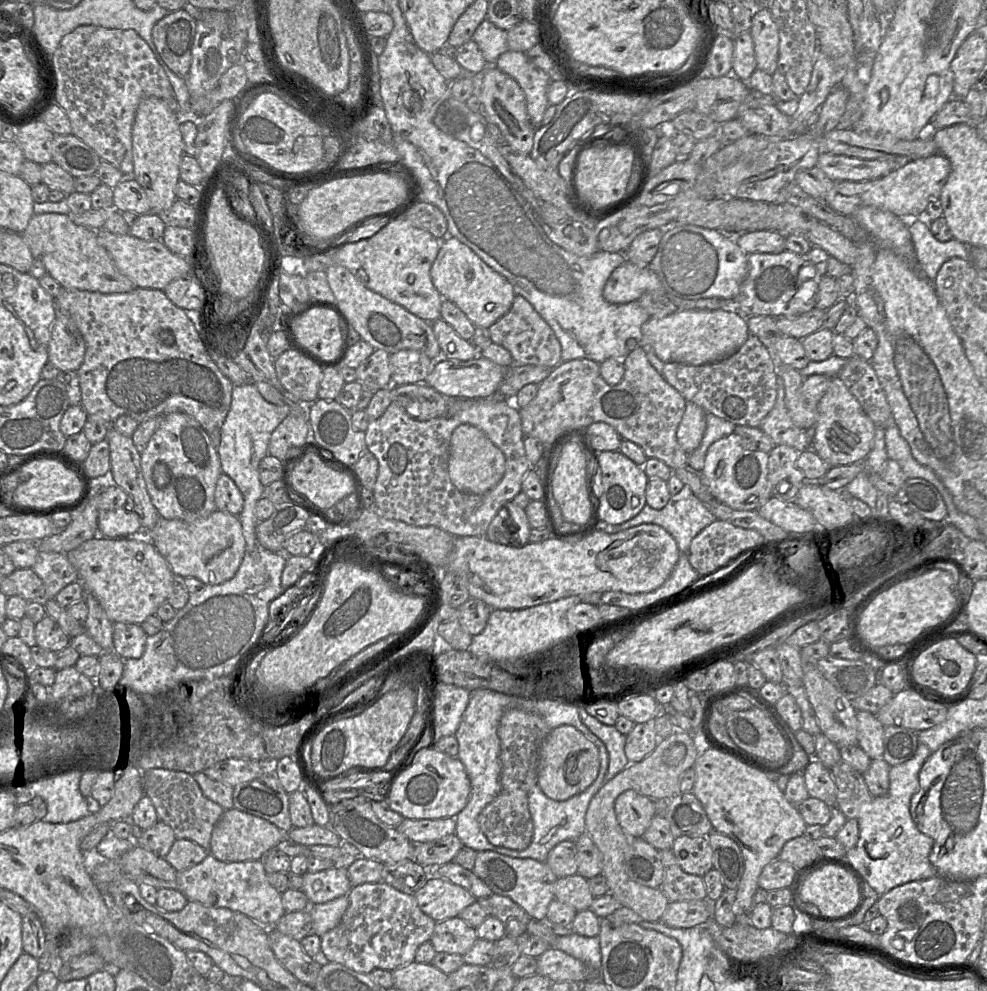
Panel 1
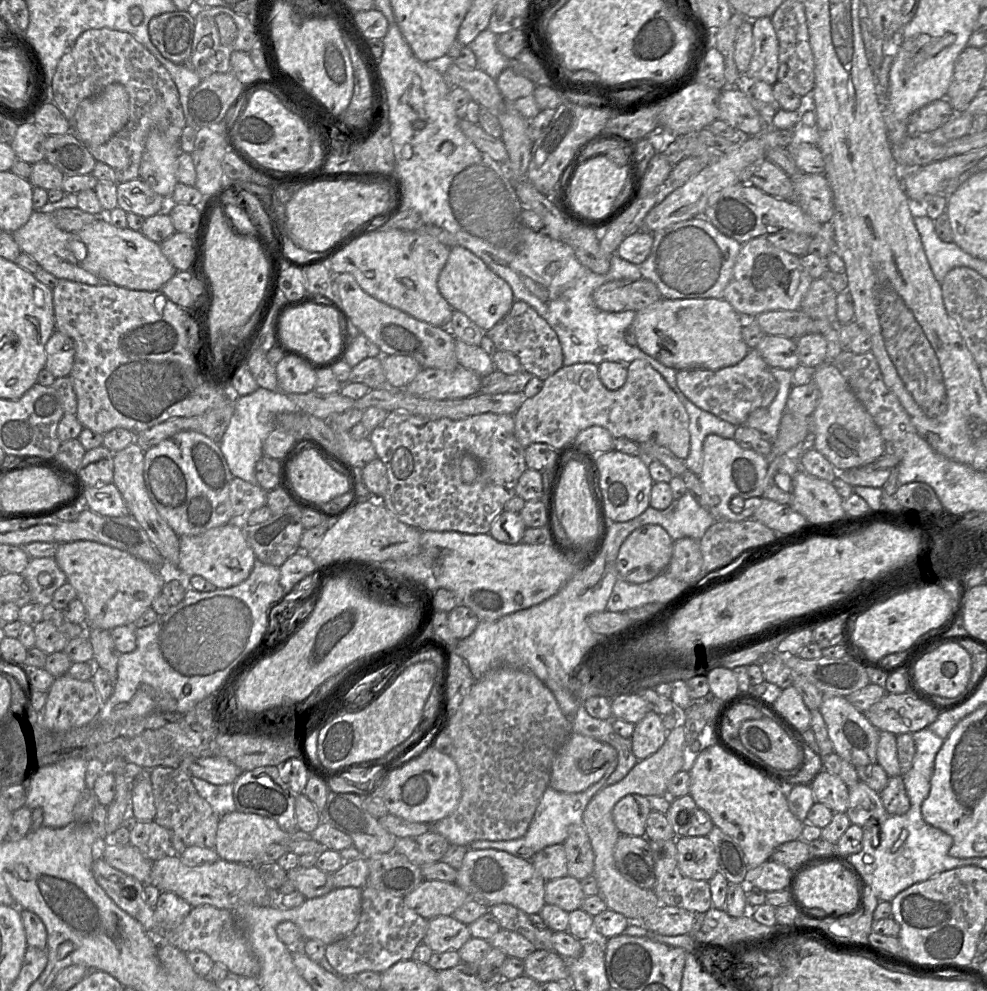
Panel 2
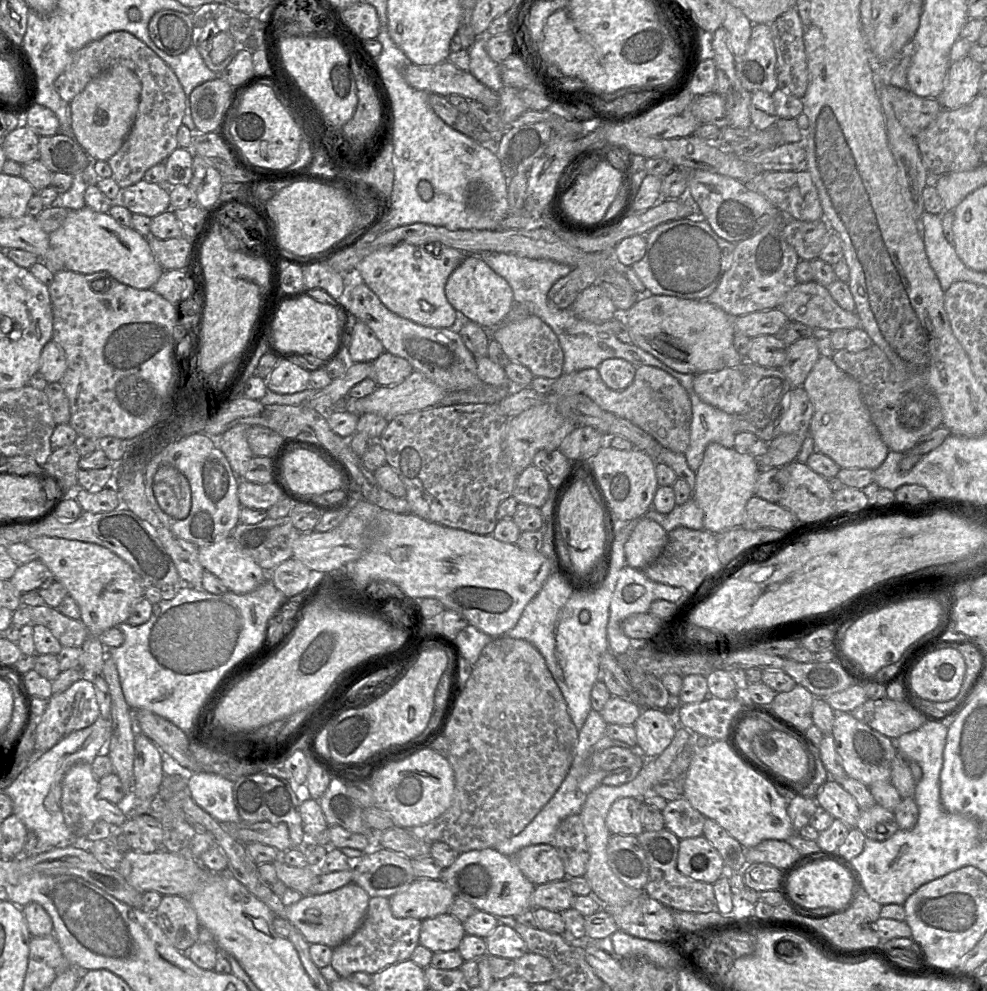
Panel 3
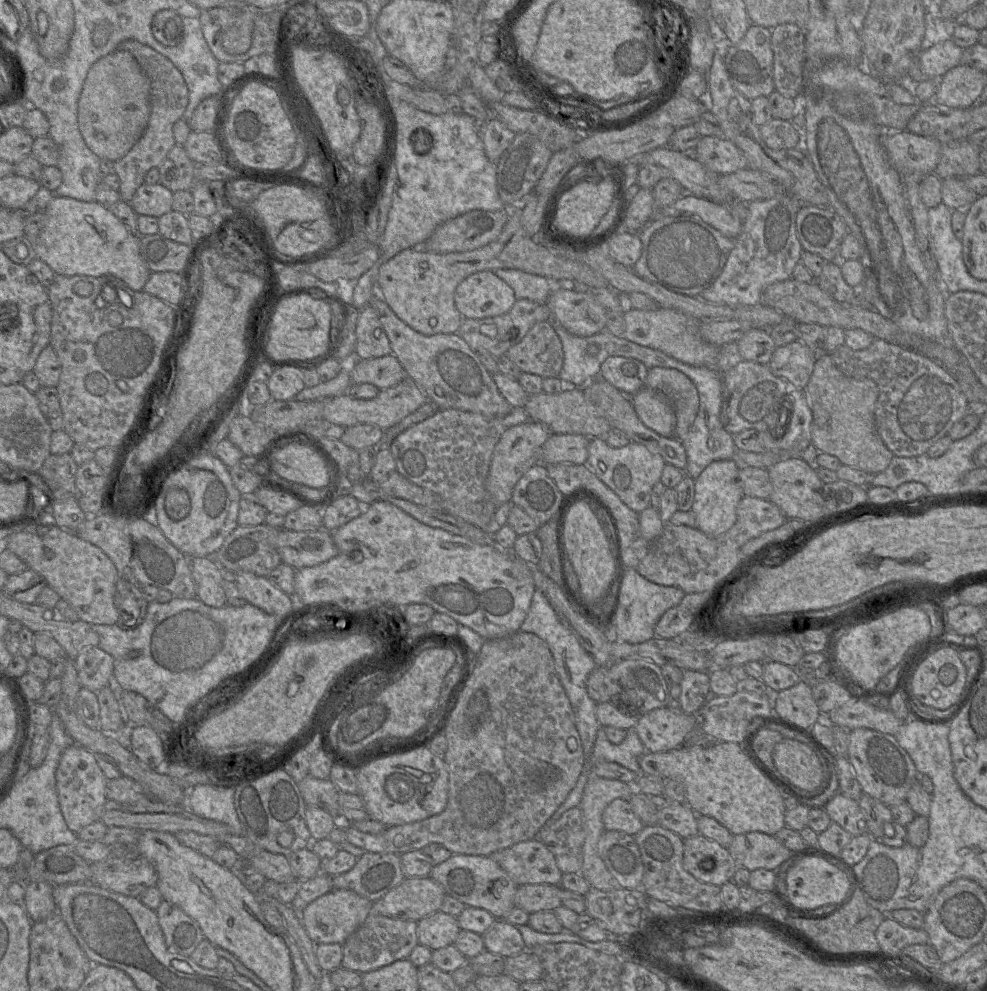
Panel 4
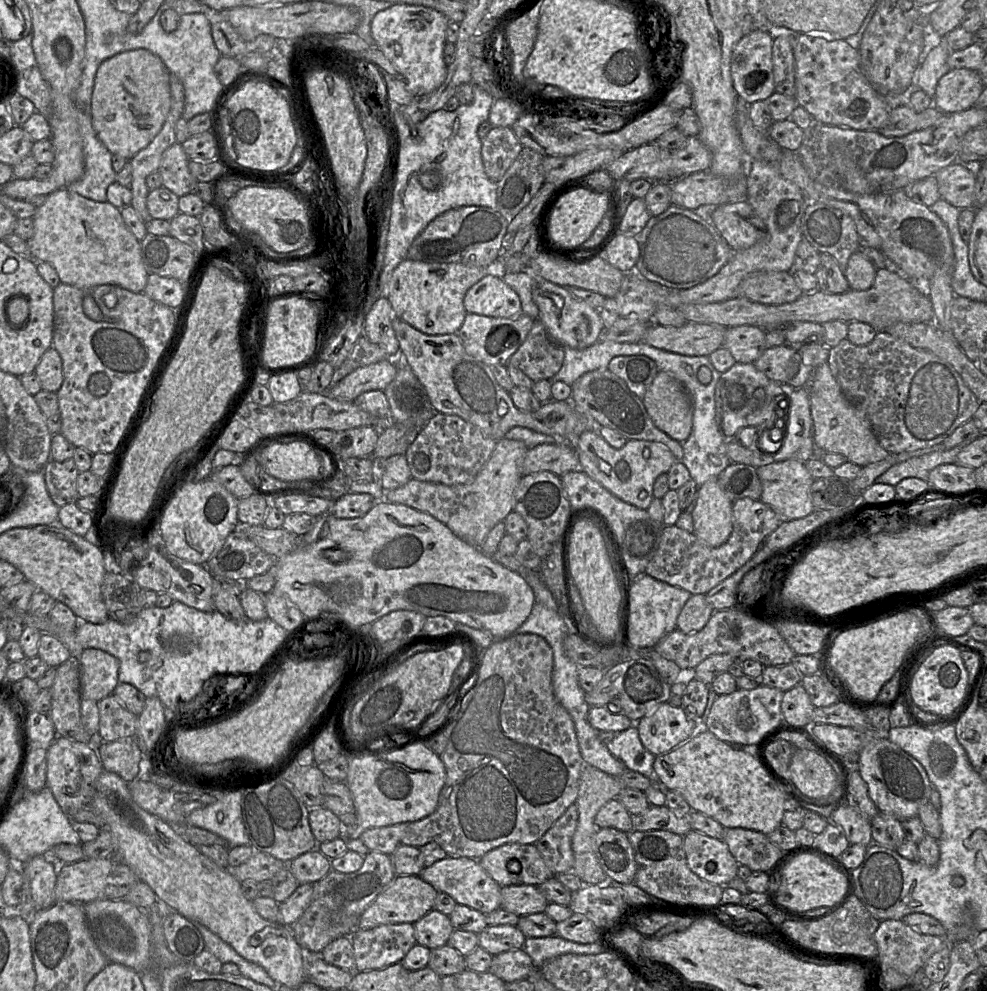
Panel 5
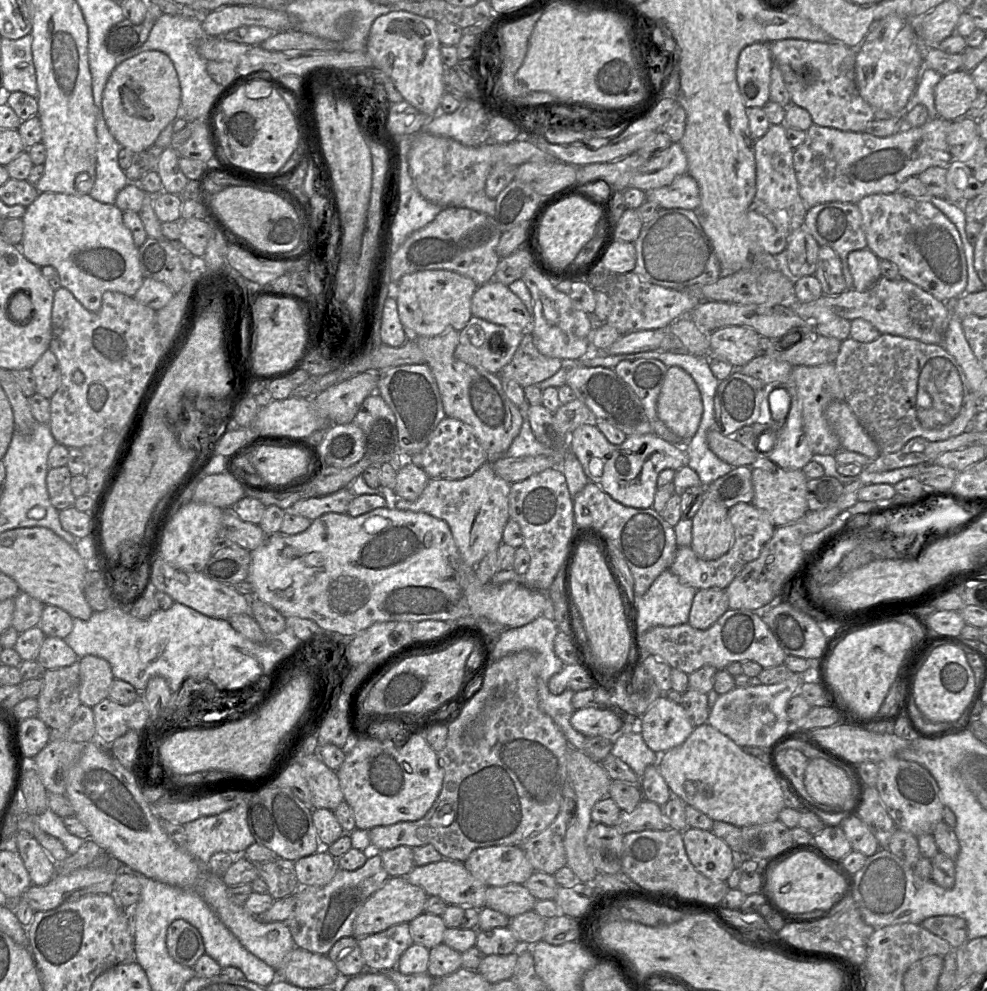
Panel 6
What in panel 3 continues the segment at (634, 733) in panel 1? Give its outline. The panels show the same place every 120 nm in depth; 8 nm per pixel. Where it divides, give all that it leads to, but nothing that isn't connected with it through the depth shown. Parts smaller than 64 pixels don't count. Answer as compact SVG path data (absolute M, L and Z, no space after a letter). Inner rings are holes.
M644 708L634 724L637 745L645 759L659 756L672 742L675 726L662 709Z

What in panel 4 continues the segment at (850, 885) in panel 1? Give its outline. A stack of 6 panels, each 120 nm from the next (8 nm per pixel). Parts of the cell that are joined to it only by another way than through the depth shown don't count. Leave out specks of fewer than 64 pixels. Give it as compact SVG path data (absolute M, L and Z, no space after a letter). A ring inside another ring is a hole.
M814 855L800 859L786 877L788 902L800 909L821 911L840 902L848 889L846 875L828 861Z

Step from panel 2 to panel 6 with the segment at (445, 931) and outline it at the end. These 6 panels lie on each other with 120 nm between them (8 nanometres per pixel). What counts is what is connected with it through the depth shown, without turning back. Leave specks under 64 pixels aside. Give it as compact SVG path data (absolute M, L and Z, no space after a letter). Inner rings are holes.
M424 912L408 924L410 935L415 944L420 944L430 950L443 943L447 927L441 916Z

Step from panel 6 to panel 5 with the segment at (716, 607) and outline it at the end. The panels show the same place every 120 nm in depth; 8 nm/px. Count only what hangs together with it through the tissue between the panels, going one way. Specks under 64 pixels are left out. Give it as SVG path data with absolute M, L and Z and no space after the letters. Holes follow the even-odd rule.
M705 594L691 595L678 615L676 629L685 634L697 633L713 613L714 609Z

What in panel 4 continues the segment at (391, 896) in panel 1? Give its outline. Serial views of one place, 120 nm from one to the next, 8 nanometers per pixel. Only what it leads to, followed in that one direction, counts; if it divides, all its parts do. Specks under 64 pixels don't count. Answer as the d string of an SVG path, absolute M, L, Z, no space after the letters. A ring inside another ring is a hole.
M372 912L364 923L342 944L341 967L362 974L407 958L418 944L417 922L398 920Z

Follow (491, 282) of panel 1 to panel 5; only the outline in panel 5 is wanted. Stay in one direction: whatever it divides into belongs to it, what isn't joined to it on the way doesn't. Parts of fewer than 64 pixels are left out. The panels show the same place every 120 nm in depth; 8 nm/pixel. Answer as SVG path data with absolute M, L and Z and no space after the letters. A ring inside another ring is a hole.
M490 273L470 287L463 304L467 313L482 316L517 319L523 314L518 294L503 281L500 273Z

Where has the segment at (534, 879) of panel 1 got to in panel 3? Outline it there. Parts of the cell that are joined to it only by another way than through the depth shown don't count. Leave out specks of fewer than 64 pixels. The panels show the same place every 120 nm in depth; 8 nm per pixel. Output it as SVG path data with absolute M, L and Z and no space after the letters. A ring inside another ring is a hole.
M494 848L461 853L450 867L443 869L439 879L450 888L455 897L468 901L476 910L498 919L516 917L532 909L532 895L536 886L522 874L512 858Z

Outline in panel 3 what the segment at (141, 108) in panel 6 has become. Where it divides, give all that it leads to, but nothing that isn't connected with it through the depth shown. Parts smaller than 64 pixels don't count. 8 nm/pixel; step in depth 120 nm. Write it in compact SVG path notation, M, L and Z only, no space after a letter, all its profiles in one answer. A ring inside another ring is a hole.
M116 65L93 78L70 102L73 135L93 161L107 161L121 148L134 124L140 93L136 74Z

